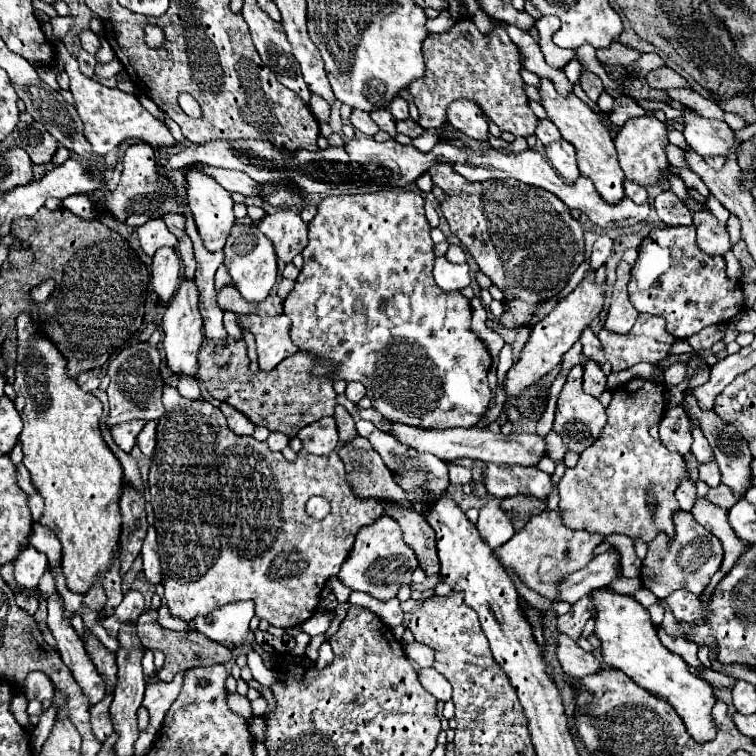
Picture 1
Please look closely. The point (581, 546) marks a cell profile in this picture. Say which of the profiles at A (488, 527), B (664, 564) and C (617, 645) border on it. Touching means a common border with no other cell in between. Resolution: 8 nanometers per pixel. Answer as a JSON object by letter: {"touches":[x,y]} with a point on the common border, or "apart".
{"A":{"touches":[506,542]},"B":"apart","C":"apart"}

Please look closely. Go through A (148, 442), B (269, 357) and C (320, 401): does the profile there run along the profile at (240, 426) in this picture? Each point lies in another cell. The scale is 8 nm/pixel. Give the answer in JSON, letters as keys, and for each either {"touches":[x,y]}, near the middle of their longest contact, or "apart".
{"A":"apart","B":"apart","C":{"touches":[240,412]}}

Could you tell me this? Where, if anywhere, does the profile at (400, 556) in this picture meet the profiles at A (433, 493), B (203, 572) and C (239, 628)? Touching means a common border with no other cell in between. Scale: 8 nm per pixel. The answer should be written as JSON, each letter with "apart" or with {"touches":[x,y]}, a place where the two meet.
{"A":"apart","B":{"touches":[355,540]},"C":"apart"}

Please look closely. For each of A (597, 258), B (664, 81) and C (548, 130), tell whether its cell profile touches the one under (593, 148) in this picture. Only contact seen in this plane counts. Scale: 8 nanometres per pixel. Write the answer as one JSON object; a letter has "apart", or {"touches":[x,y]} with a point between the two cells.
{"A":"apart","B":"apart","C":{"touches":[555,126]}}

